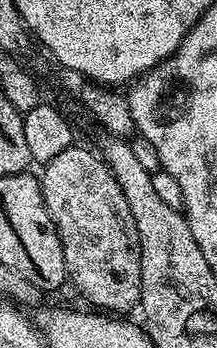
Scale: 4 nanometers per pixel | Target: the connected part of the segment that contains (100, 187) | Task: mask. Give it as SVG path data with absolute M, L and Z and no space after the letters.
M75 144L45 162L40 173L42 195L60 236L69 285L74 285L91 302L89 305L99 311L126 312L122 310L133 306L135 309L142 296L140 236L116 176L90 150Z

